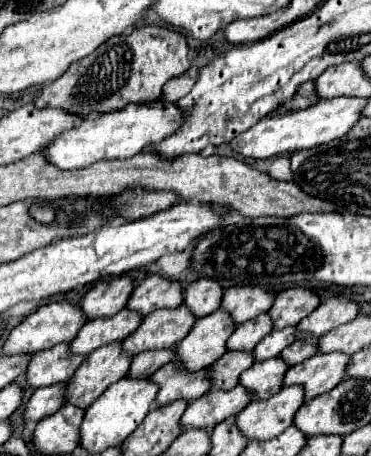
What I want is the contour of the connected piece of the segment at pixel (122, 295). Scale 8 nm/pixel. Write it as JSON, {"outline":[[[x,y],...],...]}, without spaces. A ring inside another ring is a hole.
{"outline":[[[130,275],[98,281],[88,291],[88,295],[80,303],[80,307],[88,319],[110,317],[126,307],[132,291],[134,291],[134,279]]]}

